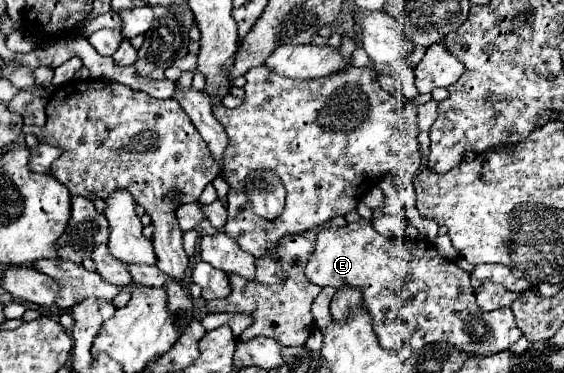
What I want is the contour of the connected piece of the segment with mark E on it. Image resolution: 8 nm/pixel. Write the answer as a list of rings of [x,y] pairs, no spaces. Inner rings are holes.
[[[363,218],[341,228],[323,228],[317,234],[317,246],[305,266],[305,276],[317,286],[331,286],[337,290],[345,286],[359,288],[363,292],[363,306],[373,320],[373,330],[379,338],[379,346],[387,350],[415,352],[427,344],[445,340],[469,356],[491,356],[511,348],[511,344],[521,338],[521,330],[515,324],[511,308],[499,308],[491,312],[483,312],[479,308],[471,288],[469,272],[439,256],[429,242],[411,238],[387,238],[375,232],[371,222]]]

